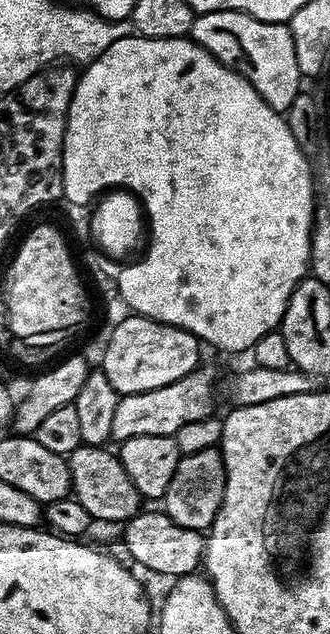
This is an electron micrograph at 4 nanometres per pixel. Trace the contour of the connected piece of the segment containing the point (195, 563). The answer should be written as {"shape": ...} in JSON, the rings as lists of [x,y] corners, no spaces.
{"shape":[[[141,510],[123,525],[124,548],[144,568],[157,572],[160,576],[179,578],[193,575],[201,567],[204,559],[204,532],[178,526],[162,510],[147,512]]]}

